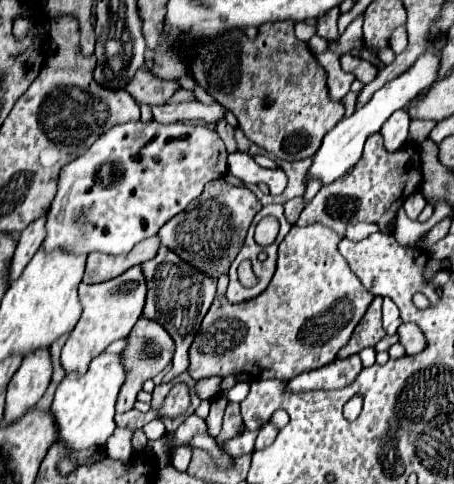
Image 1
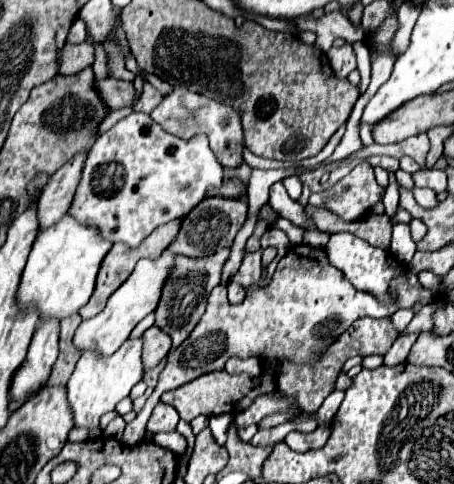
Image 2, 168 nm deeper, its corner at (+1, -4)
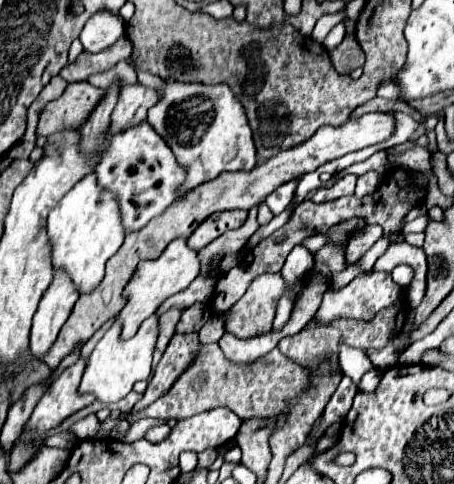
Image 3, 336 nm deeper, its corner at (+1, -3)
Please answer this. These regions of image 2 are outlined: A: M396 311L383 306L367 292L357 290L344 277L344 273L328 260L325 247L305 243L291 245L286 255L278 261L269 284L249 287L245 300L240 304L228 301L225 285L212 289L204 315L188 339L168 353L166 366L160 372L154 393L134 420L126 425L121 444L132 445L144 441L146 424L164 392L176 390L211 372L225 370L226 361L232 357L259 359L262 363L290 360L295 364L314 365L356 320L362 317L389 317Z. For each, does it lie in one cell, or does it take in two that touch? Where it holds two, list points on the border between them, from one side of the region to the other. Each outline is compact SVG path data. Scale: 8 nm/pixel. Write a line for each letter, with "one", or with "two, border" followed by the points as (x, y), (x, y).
A: one

